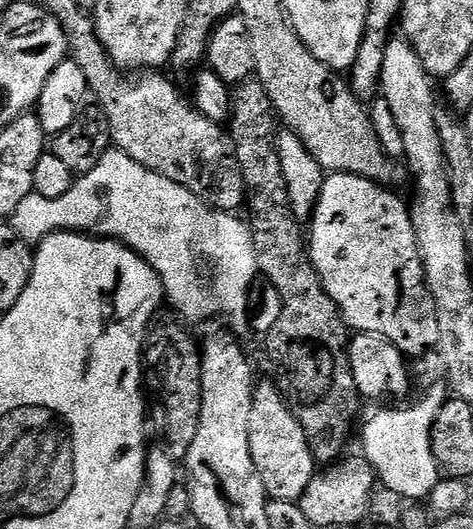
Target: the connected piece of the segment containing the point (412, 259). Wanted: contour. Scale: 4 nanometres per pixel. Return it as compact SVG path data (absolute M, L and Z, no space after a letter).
M328 174L319 203L307 225L307 248L327 295L331 295L350 330L385 337L406 358L413 359L436 346L439 323L435 319L435 299L425 282L425 268L417 246L410 206L403 205L392 192L396 193L392 188L382 187L359 175Z

